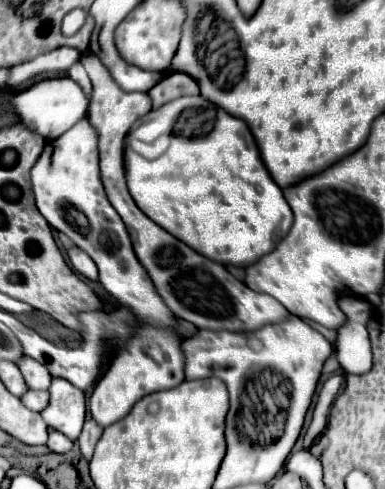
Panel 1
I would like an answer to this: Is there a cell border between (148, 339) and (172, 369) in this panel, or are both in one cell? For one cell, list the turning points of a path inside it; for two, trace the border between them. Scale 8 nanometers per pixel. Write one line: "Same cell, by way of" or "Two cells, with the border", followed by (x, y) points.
Same cell, by way of (167, 344), (175, 363)

